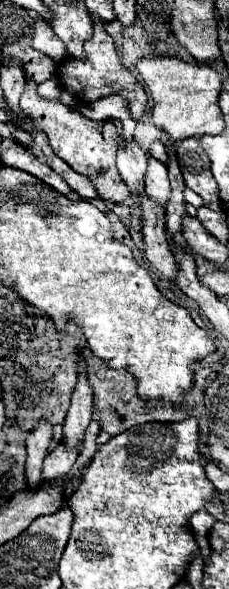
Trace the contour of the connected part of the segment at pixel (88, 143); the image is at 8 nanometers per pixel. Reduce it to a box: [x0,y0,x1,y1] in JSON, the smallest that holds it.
[20,81,132,206]

